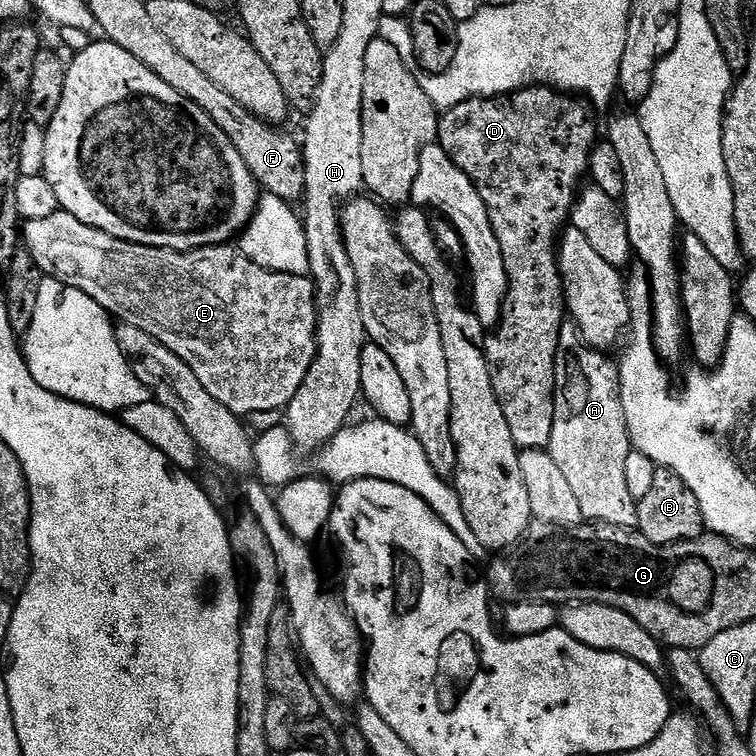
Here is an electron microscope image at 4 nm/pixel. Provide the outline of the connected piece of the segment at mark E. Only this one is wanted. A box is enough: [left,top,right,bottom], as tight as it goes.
[22,210,317,418]

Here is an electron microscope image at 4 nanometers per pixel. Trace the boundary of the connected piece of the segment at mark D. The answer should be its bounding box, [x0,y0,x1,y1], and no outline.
[438,86,598,450]

